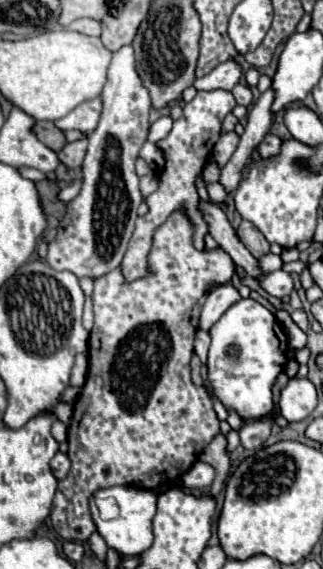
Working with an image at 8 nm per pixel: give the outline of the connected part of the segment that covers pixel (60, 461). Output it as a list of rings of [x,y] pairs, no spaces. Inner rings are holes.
[[[58,451],[58,453],[54,455],[50,467],[52,467],[52,473],[54,473],[56,479],[64,479],[64,477],[68,475],[68,471],[70,471],[70,459],[66,457],[66,453],[60,453],[60,451]]]

